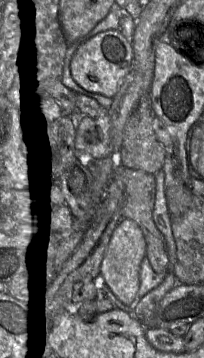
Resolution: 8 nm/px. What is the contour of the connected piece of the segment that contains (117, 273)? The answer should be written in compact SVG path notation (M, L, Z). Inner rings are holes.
M123 218L121 220L121 222L119 223L119 225L114 230L114 232L112 234L112 237L111 237L111 240L110 240L110 243L107 247L106 253L105 253L104 258L102 260L102 264L101 264L101 268L100 268L100 278L101 278L101 281L109 287L109 289L113 292L113 294L123 304L131 307L131 312L132 312L132 306L135 304L135 299L136 299L136 296L138 294L138 290L139 290L139 286L140 286L139 274L140 274L140 267L141 267L141 264L142 264L142 261L143 261L144 258L146 258L146 240L145 240L145 237L144 237L144 234L143 234L141 228L135 222L133 222L132 220Z

